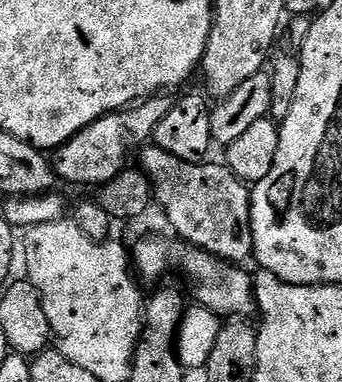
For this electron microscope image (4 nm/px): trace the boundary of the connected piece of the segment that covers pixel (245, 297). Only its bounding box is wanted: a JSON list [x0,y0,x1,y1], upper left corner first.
[134,240,256,316]

